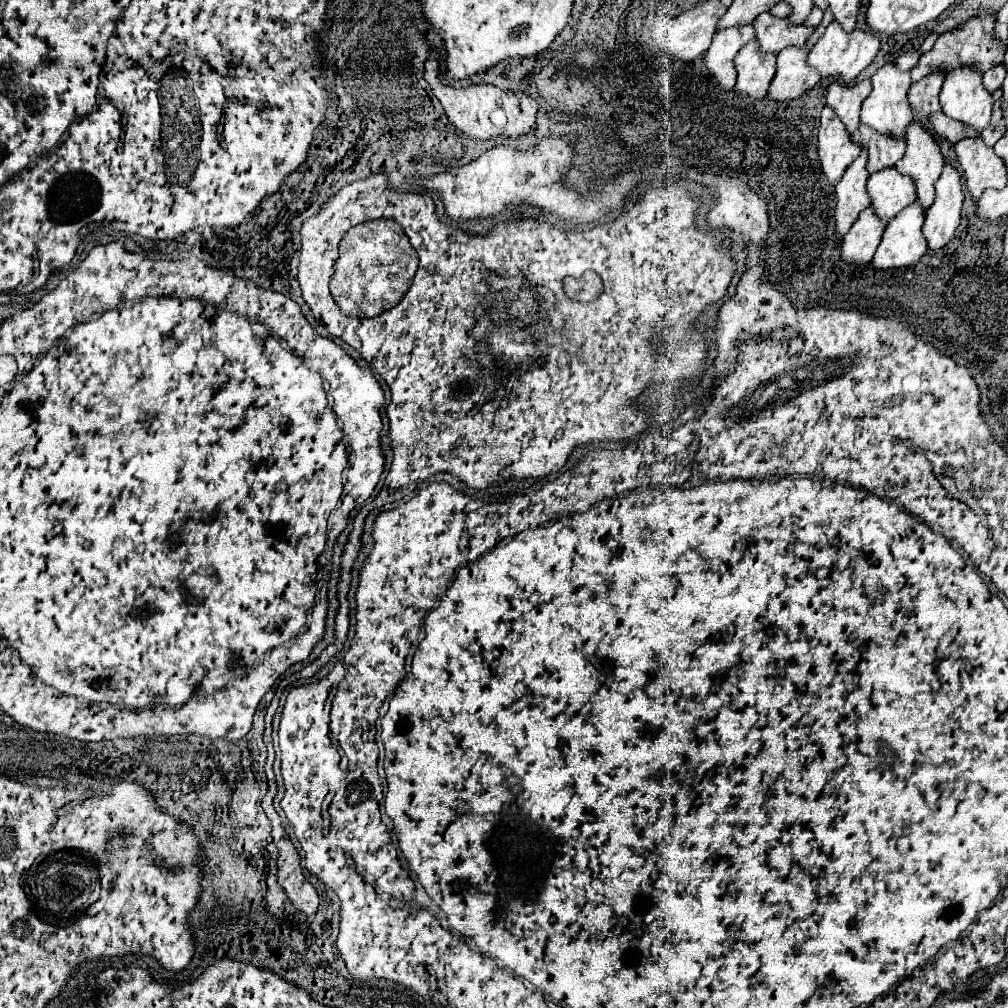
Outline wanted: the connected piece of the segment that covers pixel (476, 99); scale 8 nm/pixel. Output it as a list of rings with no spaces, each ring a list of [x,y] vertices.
[[[430,51],[424,77],[430,83],[430,87],[434,89],[434,95],[440,99],[450,123],[456,125],[456,129],[468,137],[482,139],[482,141],[492,139],[500,133],[506,137],[520,137],[520,135],[528,133],[534,125],[538,103],[526,91],[506,91],[506,89],[500,89],[494,85],[470,85],[466,89],[456,89],[456,87],[444,85],[440,81],[440,61],[438,61],[436,51]]]

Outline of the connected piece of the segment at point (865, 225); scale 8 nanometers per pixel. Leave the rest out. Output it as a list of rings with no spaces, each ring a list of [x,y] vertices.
[[[866,207],[856,219],[856,223],[850,227],[850,233],[844,235],[842,259],[856,265],[870,263],[876,253],[876,247],[880,245],[882,233],[884,233],[882,219],[878,219],[872,207]]]

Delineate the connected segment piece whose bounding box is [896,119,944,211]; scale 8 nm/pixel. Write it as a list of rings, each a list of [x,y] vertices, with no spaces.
[[[914,119],[906,127],[906,153],[896,163],[896,169],[910,175],[916,183],[916,193],[922,209],[930,207],[934,201],[934,181],[938,181],[944,167],[944,157],[932,133]]]

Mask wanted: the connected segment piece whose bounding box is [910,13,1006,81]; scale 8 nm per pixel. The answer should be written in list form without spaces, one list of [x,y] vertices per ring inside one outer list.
[[[978,13],[976,17],[972,17],[966,23],[962,23],[958,29],[942,33],[938,37],[938,41],[934,43],[934,47],[928,53],[924,53],[920,57],[920,61],[918,61],[918,65],[910,71],[912,73],[912,81],[922,79],[922,77],[926,77],[926,73],[934,73],[936,69],[942,69],[942,71],[950,73],[950,69],[958,69],[962,65],[974,65],[974,69],[988,71],[988,69],[1000,65],[1004,61],[1006,45],[996,37],[994,23],[996,23],[994,15]]]

